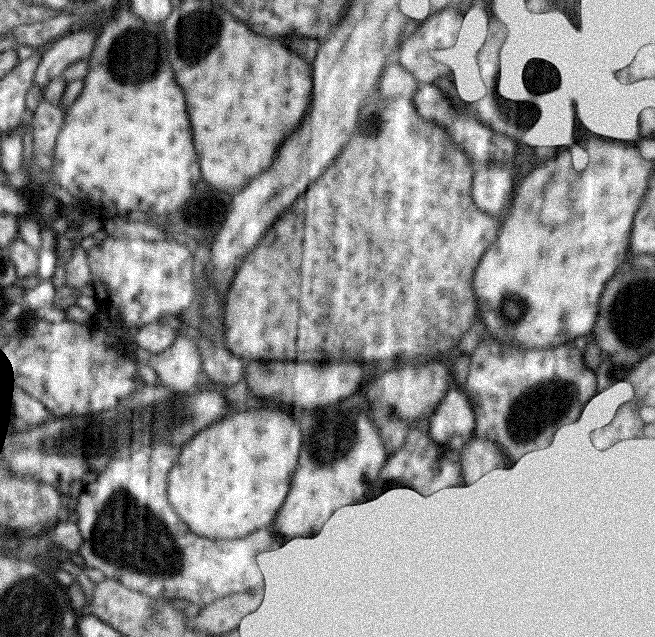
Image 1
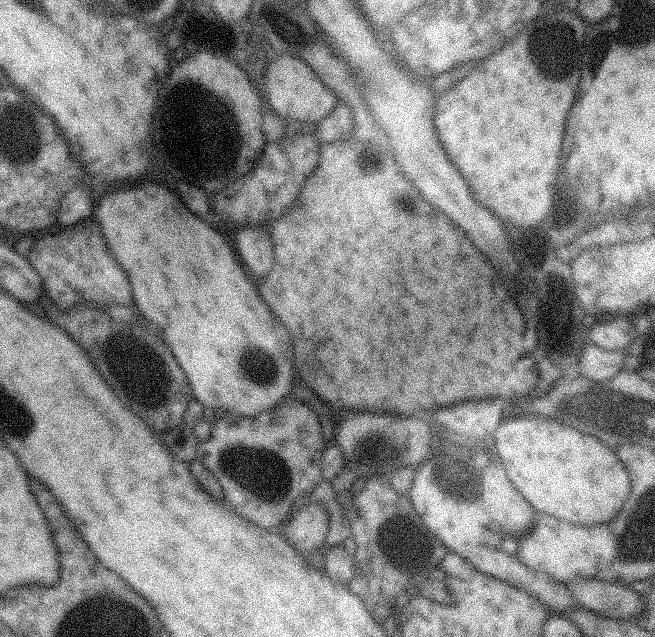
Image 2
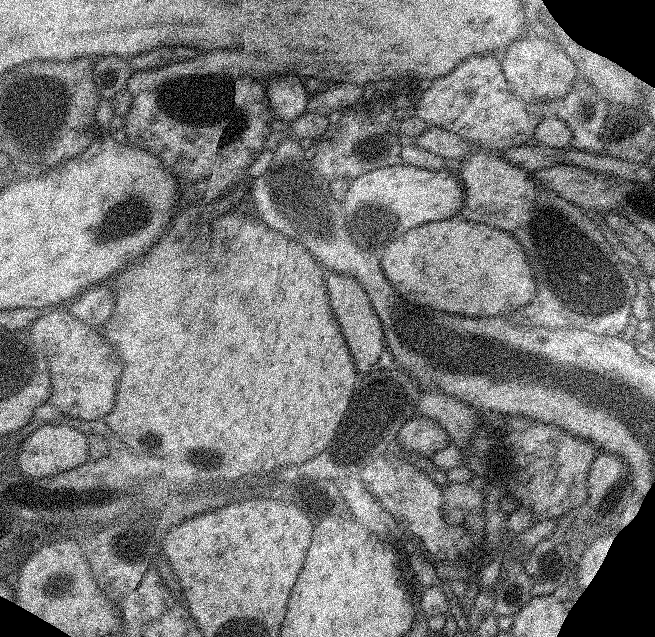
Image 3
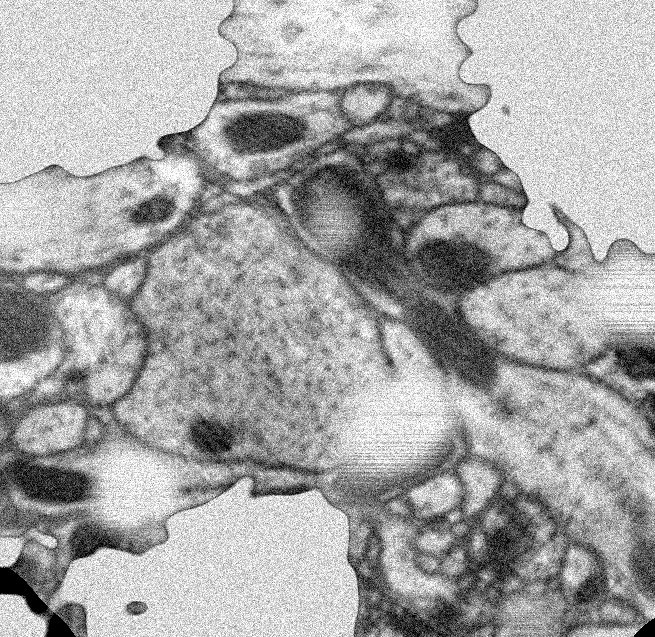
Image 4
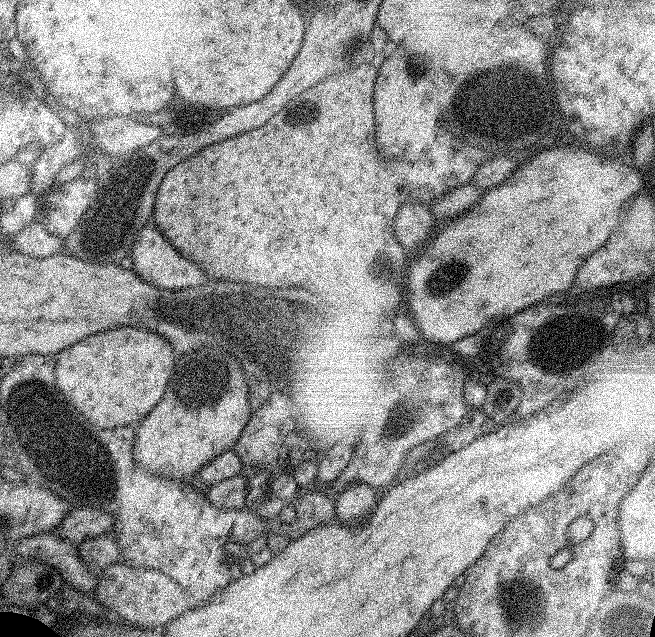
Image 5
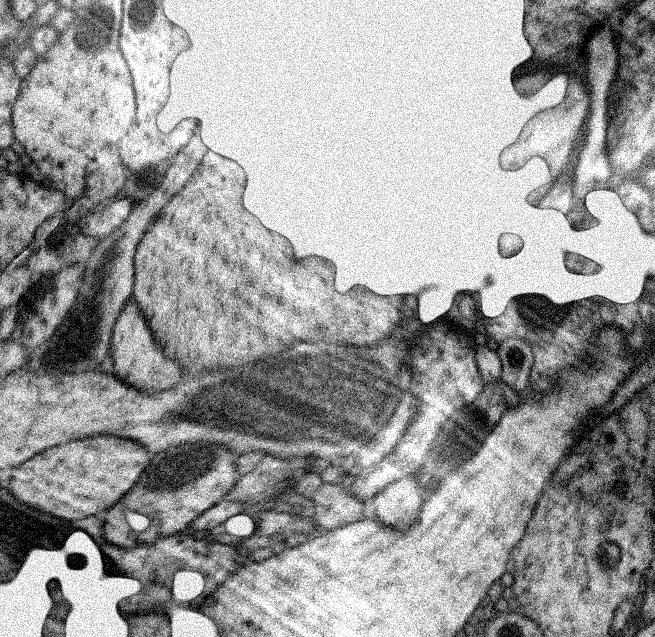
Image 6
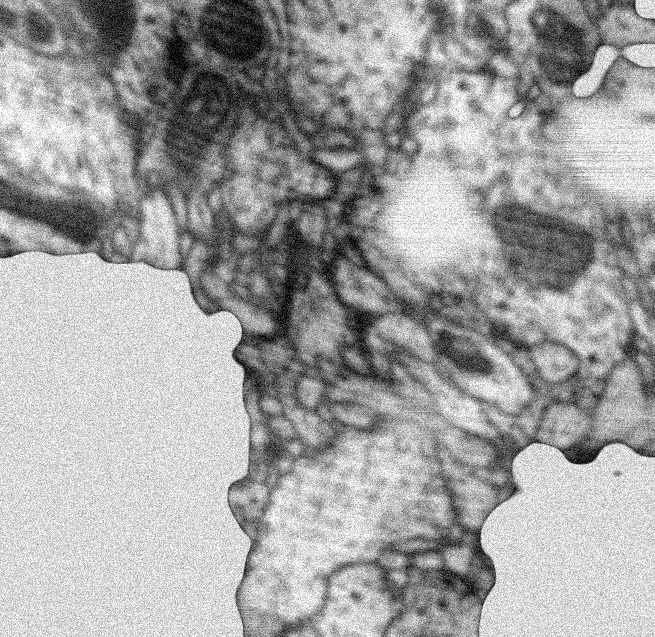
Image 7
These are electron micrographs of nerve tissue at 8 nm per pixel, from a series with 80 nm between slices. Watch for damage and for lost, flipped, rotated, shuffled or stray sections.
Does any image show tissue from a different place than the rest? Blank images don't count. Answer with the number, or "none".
7

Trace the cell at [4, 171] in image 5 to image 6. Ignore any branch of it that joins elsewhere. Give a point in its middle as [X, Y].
[5, 292]

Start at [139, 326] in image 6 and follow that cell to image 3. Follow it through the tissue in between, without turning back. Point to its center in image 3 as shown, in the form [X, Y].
[355, 311]

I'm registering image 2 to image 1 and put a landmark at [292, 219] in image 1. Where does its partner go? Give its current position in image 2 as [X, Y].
[460, 251]

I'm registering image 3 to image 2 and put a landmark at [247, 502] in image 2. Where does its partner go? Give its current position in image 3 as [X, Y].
[212, 66]

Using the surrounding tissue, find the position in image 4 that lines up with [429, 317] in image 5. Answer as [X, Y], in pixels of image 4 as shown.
[178, 189]

